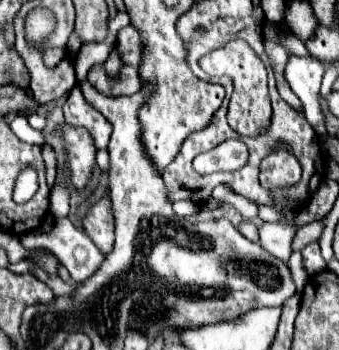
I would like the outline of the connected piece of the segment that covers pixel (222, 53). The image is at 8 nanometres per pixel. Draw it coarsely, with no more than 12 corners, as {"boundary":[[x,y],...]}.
{"boundary":[[233,40],[205,54],[209,76],[229,76],[227,122],[257,136],[271,120],[261,58]]}

